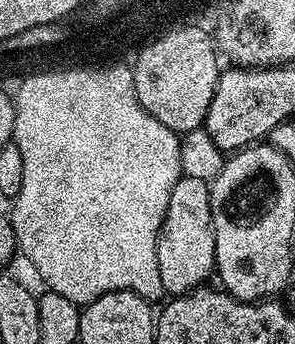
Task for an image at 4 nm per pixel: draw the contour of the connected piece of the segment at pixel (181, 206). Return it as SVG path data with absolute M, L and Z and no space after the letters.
M182 176L175 182L175 190L171 190L171 202L167 202L167 214L163 218L163 226L157 239L157 257L159 258L159 278L163 278L163 286L170 297L182 296L194 288L206 283L208 276L215 272L215 234L211 222L211 194L209 184L199 178Z

